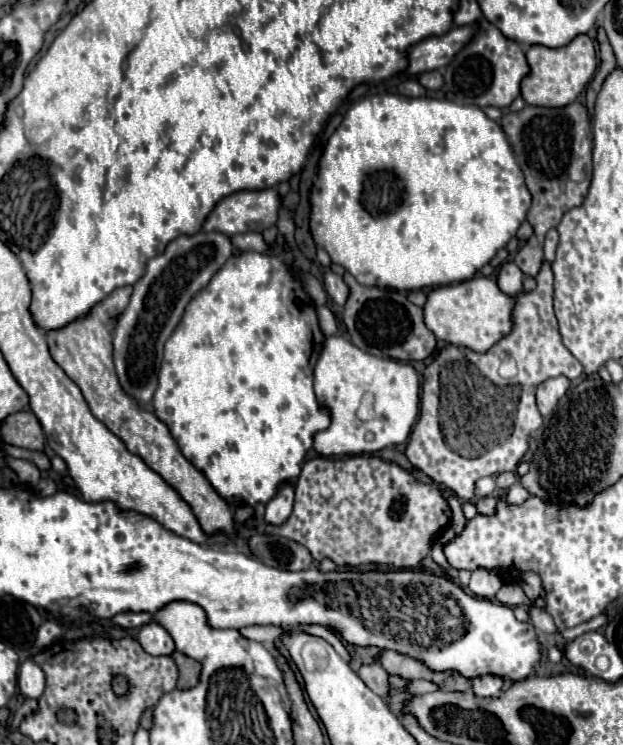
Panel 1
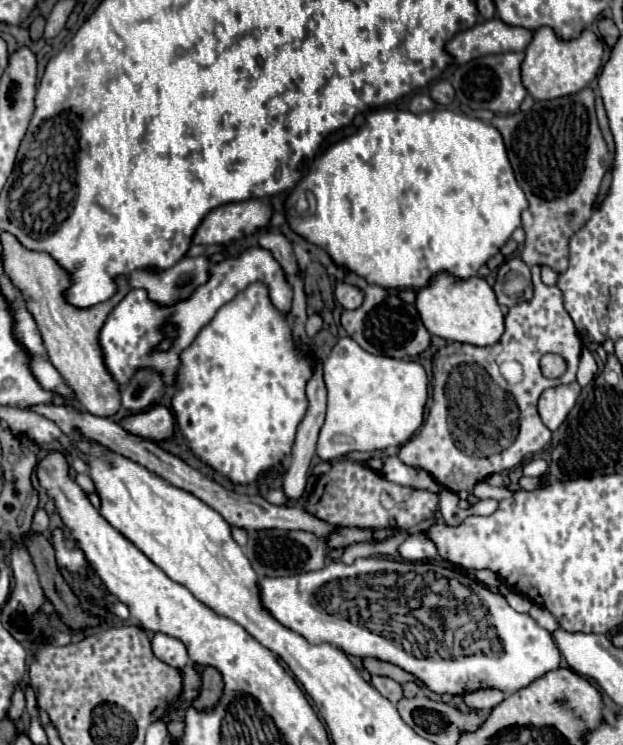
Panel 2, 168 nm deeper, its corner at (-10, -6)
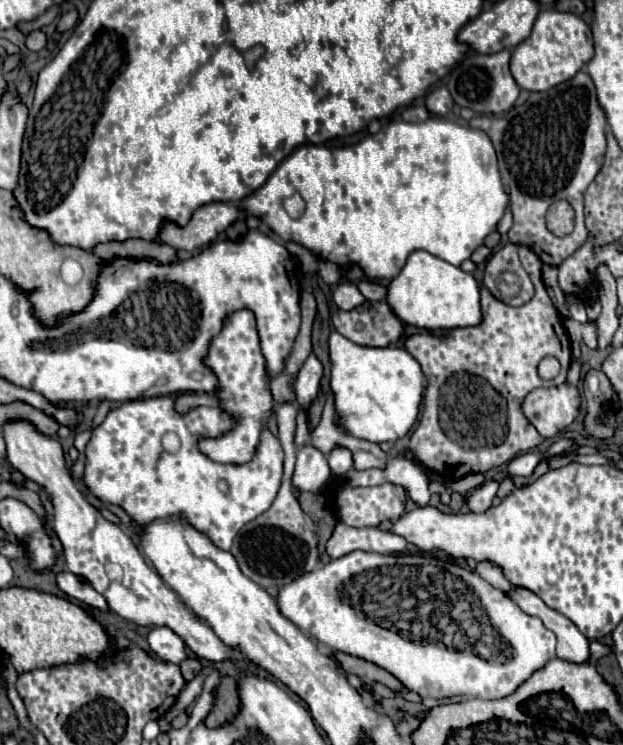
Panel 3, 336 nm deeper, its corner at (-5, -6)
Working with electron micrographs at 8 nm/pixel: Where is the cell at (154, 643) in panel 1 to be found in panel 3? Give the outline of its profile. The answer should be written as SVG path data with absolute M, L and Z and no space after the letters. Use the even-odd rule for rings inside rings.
M154 627L148 635L148 643L162 661L180 663L188 657L182 637L176 635L170 627Z

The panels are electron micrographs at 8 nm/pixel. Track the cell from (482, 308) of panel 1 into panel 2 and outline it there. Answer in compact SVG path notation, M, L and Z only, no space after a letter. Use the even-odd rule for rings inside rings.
M445 273L437 275L429 287L417 293L417 311L423 325L431 335L443 337L447 341L469 343L475 347L489 347L499 343L505 333L505 311L497 303L493 287L483 277L471 277L469 281L459 281Z

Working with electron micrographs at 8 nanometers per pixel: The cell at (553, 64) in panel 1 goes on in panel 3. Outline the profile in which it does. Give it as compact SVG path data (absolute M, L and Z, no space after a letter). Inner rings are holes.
M542 9L528 39L512 49L510 71L526 91L548 91L550 87L574 77L594 55L590 27L574 13Z

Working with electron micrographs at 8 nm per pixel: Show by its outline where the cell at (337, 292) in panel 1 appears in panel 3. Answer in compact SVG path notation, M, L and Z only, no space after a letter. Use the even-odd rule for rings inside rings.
M340 283L336 289L334 289L334 295L332 295L334 303L344 309L344 311L350 311L354 307L360 307L366 299L364 295L358 291L358 287L354 283Z

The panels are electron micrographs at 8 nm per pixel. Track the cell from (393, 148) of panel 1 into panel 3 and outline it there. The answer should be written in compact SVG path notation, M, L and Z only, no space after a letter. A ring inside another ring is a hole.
M430 117L422 123L392 121L376 135L368 135L352 147L328 149L324 145L302 145L278 165L260 189L238 203L240 211L256 215L282 241L298 243L340 267L360 265L368 279L388 281L398 275L410 251L416 249L430 251L458 267L496 229L506 205L508 195L500 181L490 137L440 117ZM290 191L300 193L306 201L306 209L298 219L292 219L282 205L284 197L290 197Z

